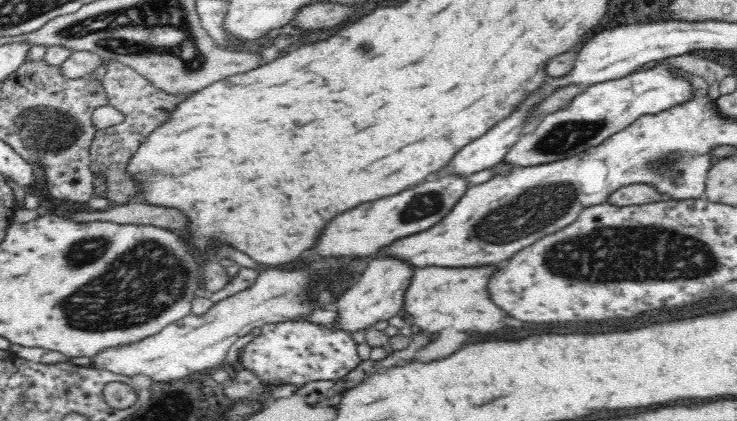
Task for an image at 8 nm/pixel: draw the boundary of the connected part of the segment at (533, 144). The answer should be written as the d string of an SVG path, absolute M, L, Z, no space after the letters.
M656 67L586 87L585 91L573 98L566 107L549 113L534 128L534 132L519 137L518 142L500 163L527 167L564 160L584 152L587 148L598 146L609 136L616 135L616 132L630 126L639 116L658 114L672 106L685 103L690 100L691 87L683 78L671 76L672 69Z

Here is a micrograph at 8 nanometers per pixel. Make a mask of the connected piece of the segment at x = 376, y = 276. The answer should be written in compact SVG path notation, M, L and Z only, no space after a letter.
M380 256L368 262L362 274L349 286L348 290L337 298L336 320L331 325L335 330L343 330L348 334L356 332L367 332L380 320L390 320L397 316L403 309L403 300L407 291L408 280L412 270L396 260L384 260L391 258Z

